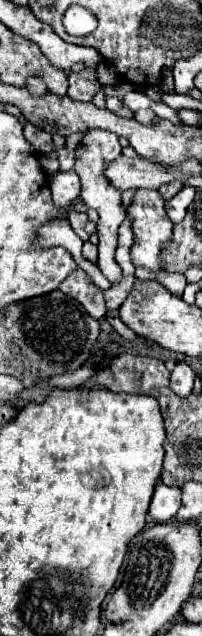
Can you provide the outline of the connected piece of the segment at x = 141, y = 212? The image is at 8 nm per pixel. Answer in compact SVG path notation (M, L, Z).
M136 189L130 215L134 227L134 265L160 271L162 245L172 237L172 223L166 217L162 195L152 189Z

